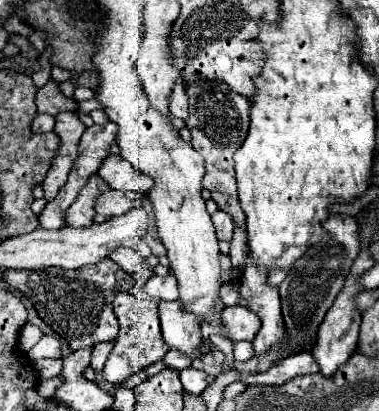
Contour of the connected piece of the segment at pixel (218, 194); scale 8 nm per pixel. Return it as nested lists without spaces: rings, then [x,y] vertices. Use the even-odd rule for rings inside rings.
[[[194,81],[186,87],[186,93],[190,97],[190,117],[186,121],[186,127],[190,125],[192,133],[192,147],[204,157],[206,161],[206,175],[202,179],[202,187],[212,193],[212,199],[218,203],[218,207],[232,215],[234,221],[244,223],[244,213],[238,203],[236,193],[236,175],[234,175],[234,151],[240,149],[248,135],[250,127],[250,101],[242,95],[236,95],[228,89],[224,83],[216,81]]]

